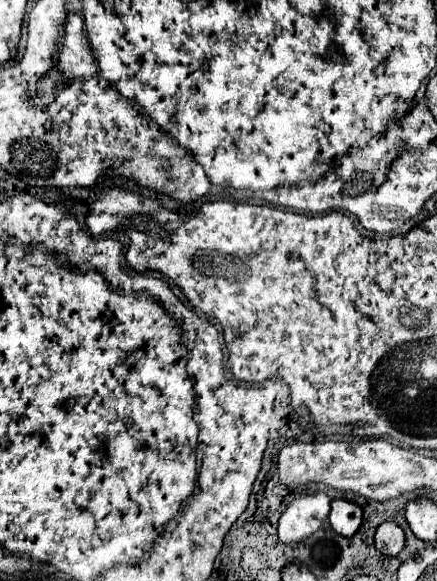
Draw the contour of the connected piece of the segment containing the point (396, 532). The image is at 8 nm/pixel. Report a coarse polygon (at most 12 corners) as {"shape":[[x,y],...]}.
{"shape":[[394,521],[376,529],[374,545],[386,557],[404,547],[404,531]]}

